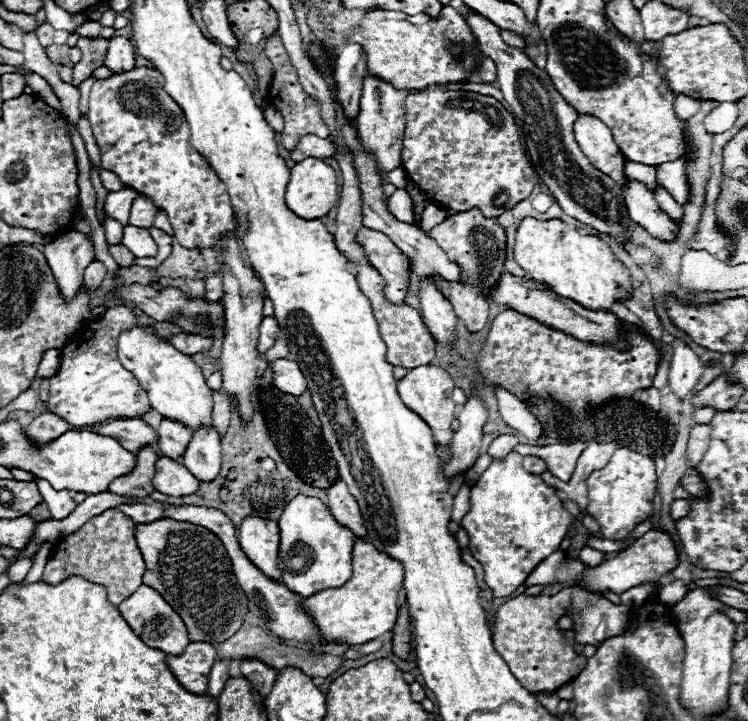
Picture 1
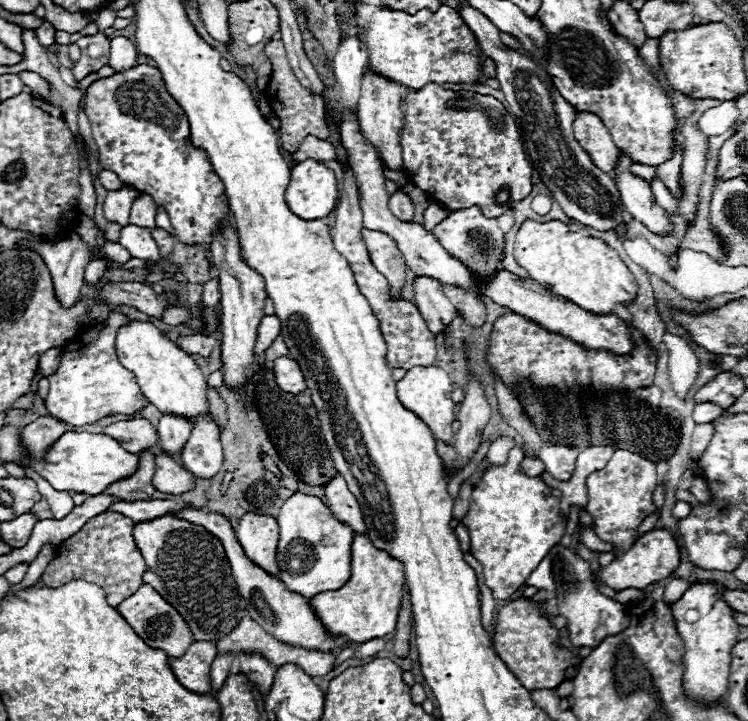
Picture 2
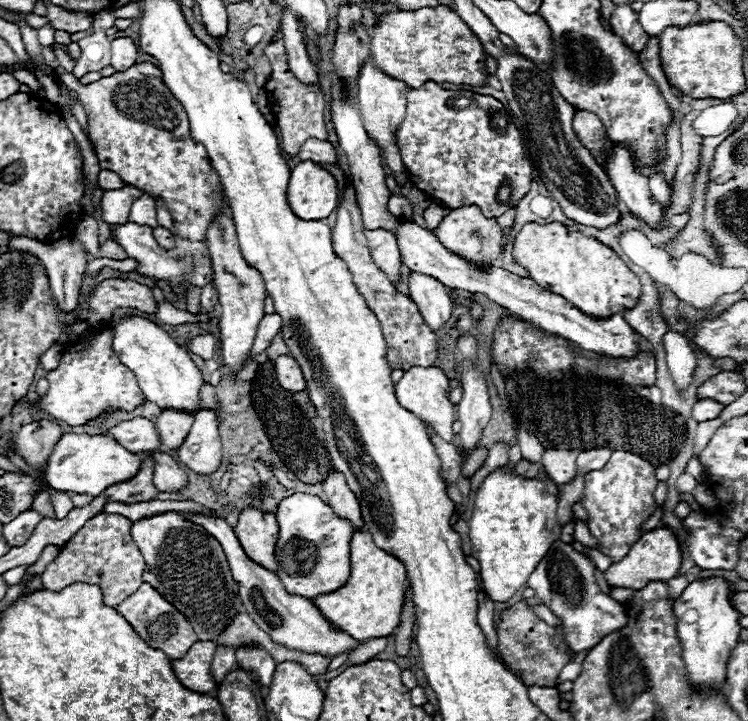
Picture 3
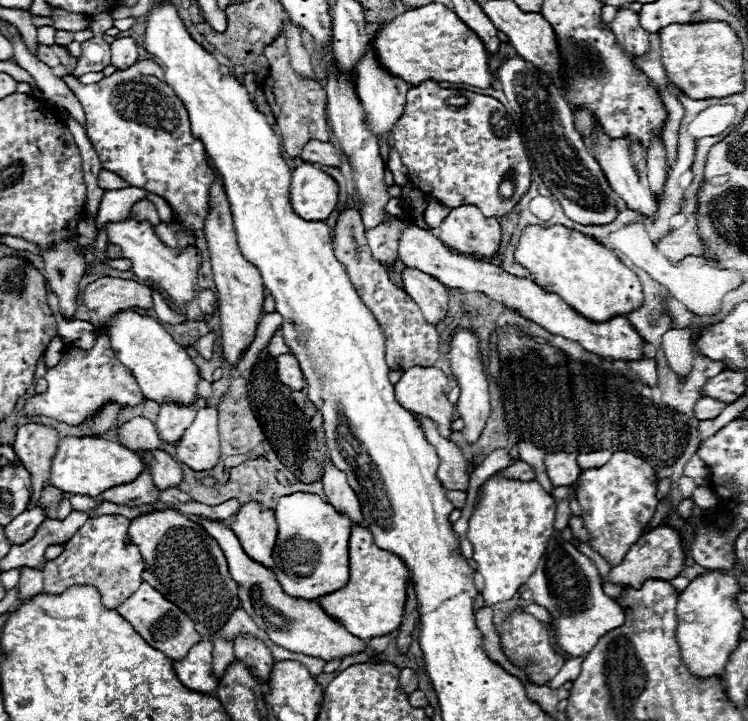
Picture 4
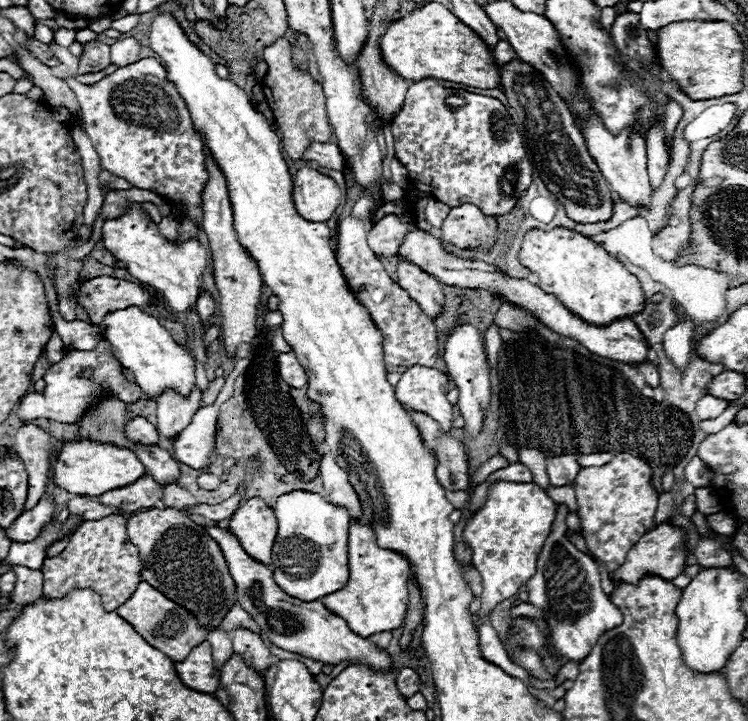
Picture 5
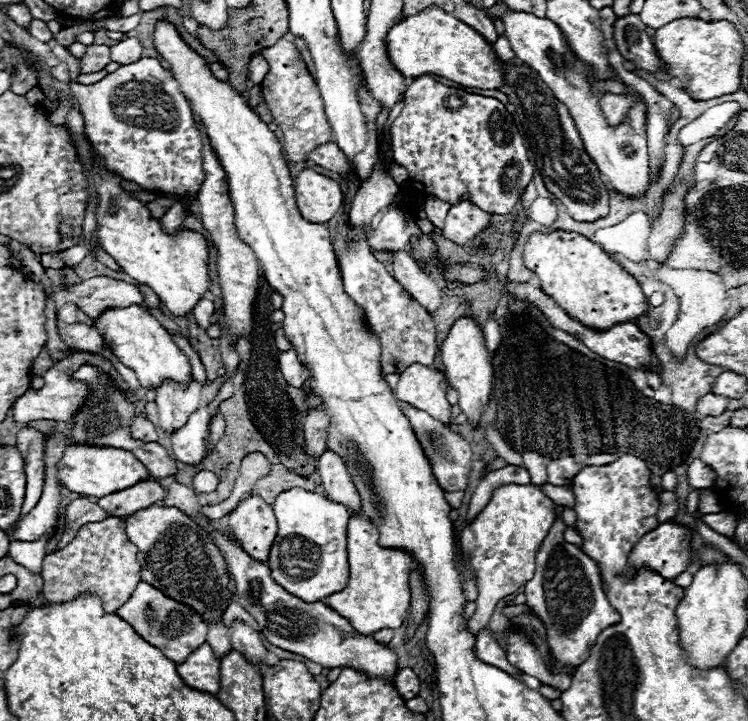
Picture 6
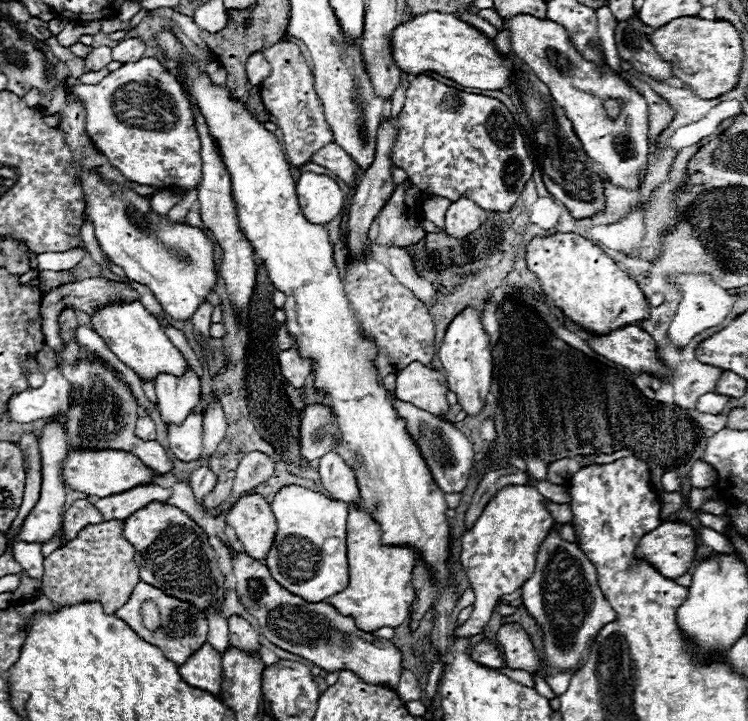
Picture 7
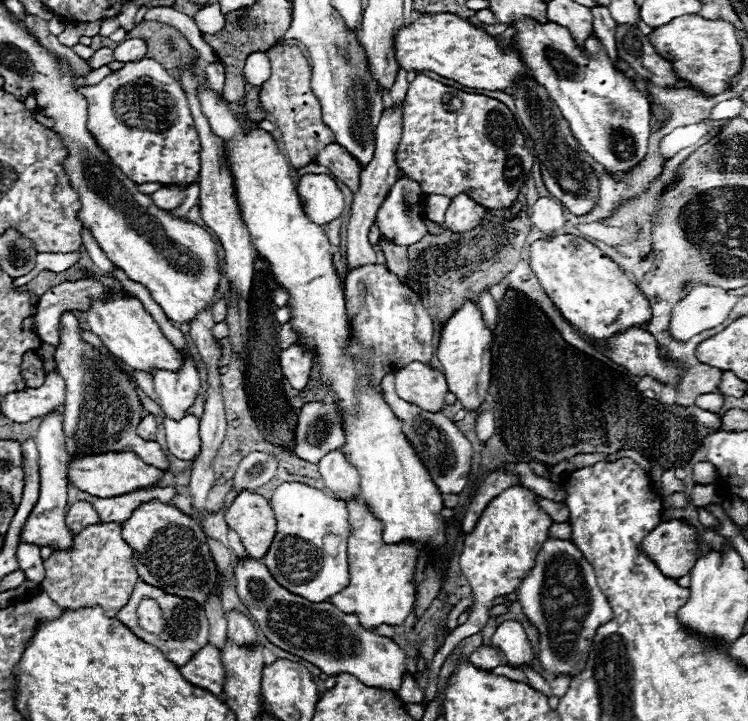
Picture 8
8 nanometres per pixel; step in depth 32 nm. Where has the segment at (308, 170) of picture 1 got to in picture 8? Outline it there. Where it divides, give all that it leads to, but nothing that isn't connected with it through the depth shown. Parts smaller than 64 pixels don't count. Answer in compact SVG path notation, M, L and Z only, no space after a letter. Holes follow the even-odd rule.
M306 174L298 182L298 196L304 212L316 224L328 224L344 212L344 196L326 174Z

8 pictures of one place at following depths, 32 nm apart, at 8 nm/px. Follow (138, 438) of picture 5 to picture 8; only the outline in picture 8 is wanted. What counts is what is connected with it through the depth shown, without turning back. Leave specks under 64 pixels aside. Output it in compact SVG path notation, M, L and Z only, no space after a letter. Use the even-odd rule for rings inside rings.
M148 414L146 418L140 420L138 424L138 436L142 436L144 440L154 440L156 438L156 428L158 428L158 422L152 414Z

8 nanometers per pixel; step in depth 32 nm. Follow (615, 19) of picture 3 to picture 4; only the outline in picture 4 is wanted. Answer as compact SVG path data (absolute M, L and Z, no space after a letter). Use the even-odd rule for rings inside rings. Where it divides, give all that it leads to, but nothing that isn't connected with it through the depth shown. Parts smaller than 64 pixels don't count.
M620 8L616 12L616 18L610 24L610 32L616 36L618 46L628 56L640 58L640 56L644 56L644 54L650 52L648 32L640 26L636 12L632 12L628 8Z

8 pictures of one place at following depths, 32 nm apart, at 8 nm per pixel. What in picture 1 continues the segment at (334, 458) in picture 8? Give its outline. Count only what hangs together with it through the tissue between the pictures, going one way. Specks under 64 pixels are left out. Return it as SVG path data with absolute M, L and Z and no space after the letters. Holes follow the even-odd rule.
M338 478L328 490L328 508L332 512L332 516L346 528L350 528L354 532L354 536L366 536L366 526L364 526L364 518L360 512L360 506L356 502L356 498L348 492L346 482L342 478Z

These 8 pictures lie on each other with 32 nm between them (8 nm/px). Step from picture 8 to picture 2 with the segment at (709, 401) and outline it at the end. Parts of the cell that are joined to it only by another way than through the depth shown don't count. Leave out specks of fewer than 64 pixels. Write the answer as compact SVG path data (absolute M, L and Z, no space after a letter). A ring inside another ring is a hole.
M705 402L696 404L693 410L693 419L696 423L706 423L718 418L722 414L722 408L712 404L712 402Z

